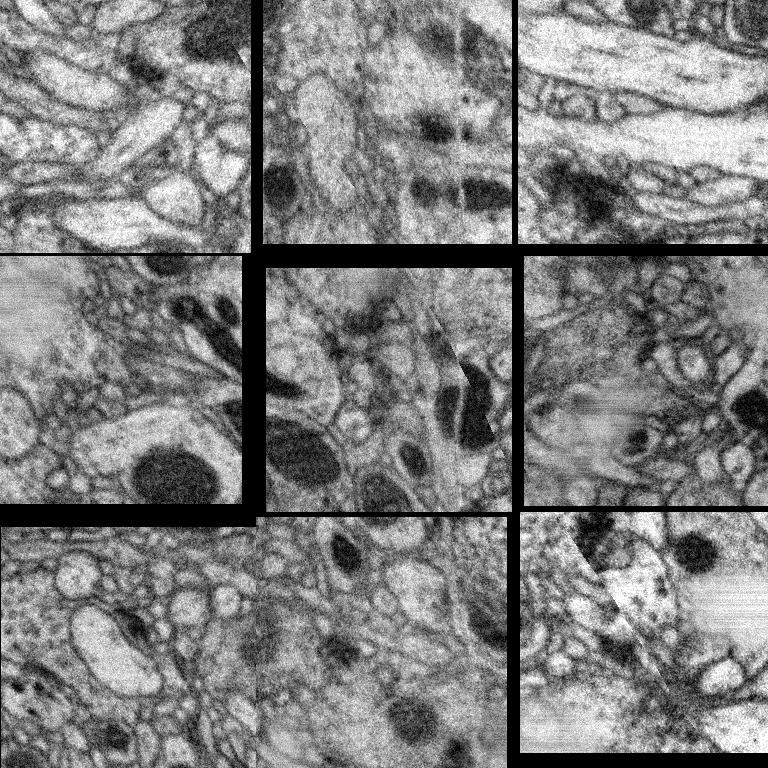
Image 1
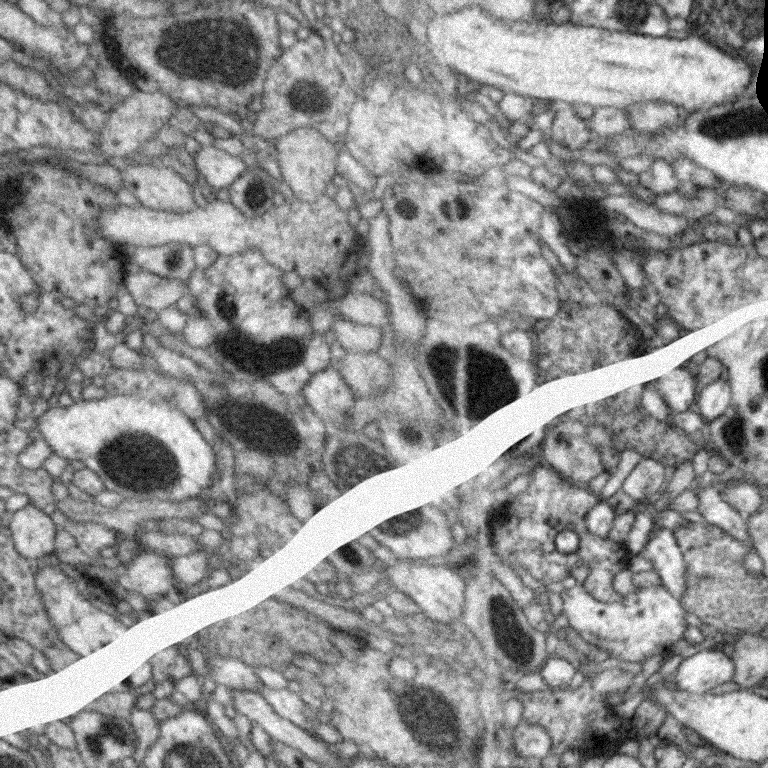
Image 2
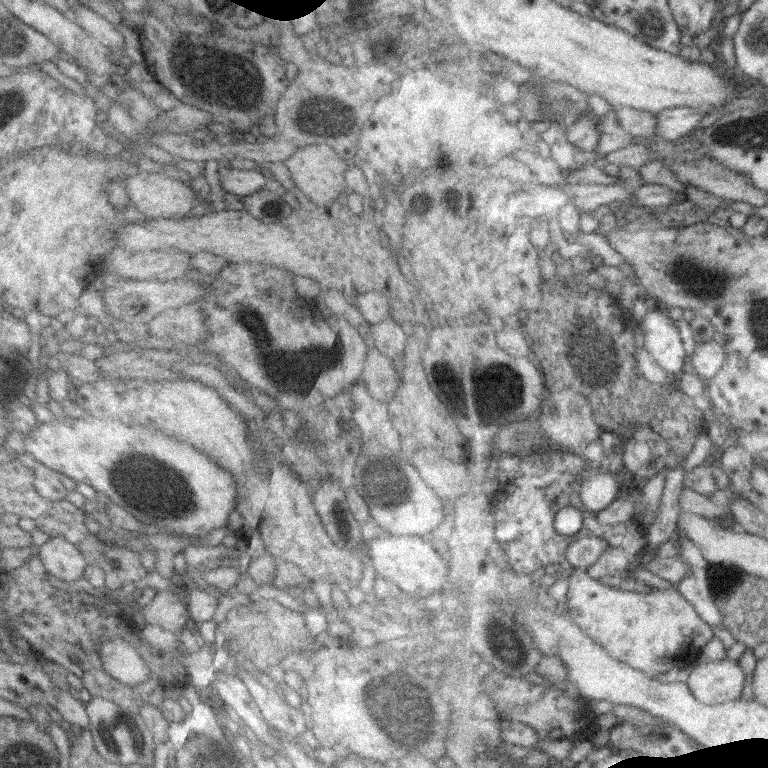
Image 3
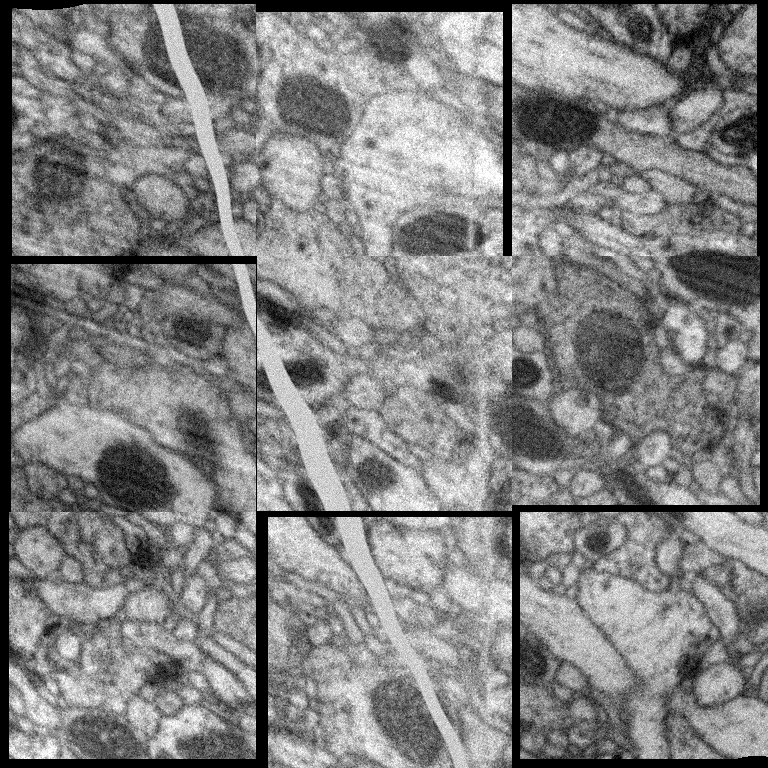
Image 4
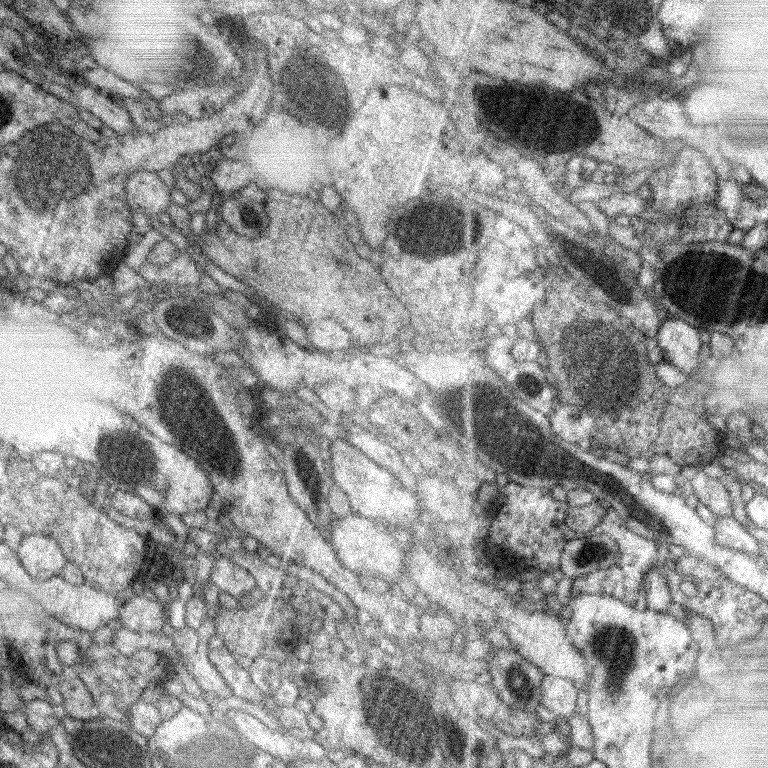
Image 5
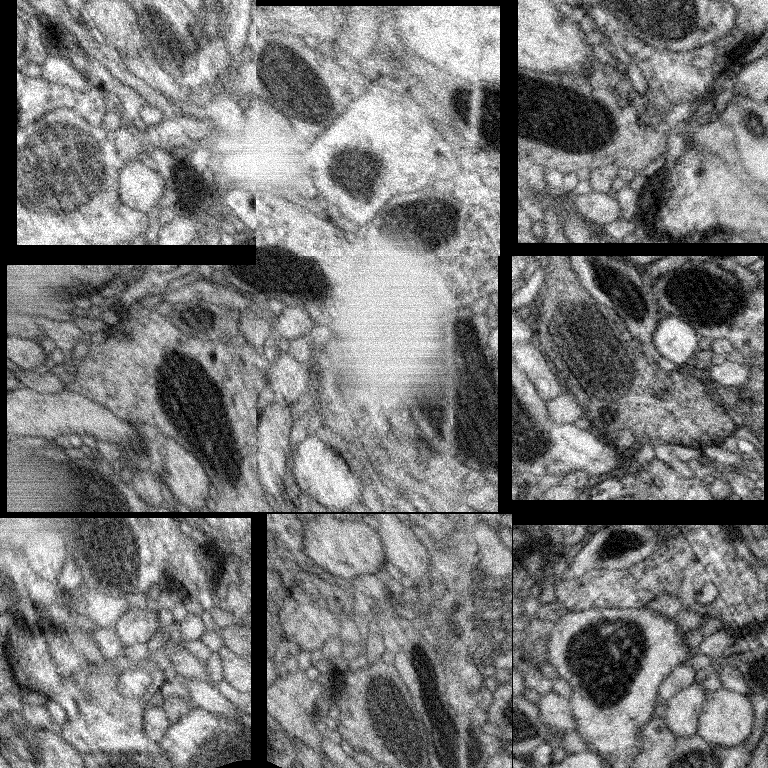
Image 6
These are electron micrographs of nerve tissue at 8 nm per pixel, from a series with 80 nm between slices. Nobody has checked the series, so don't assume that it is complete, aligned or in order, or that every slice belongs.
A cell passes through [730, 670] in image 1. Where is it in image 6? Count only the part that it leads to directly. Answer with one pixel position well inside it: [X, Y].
[684, 710]

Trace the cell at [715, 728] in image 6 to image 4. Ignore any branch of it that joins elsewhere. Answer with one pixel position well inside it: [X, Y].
[746, 730]

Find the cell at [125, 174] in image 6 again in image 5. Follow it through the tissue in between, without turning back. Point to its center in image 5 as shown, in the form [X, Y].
[144, 192]

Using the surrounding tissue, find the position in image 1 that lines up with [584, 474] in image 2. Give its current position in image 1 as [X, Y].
[561, 436]

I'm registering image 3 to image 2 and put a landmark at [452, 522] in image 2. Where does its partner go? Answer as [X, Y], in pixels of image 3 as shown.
[450, 500]

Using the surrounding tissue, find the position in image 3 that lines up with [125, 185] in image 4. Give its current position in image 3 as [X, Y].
[117, 187]

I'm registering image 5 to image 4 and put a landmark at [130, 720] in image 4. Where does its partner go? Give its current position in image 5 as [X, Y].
[131, 726]

